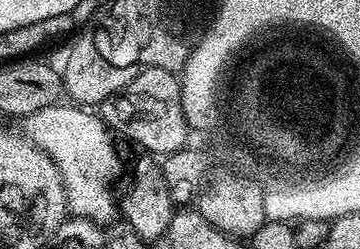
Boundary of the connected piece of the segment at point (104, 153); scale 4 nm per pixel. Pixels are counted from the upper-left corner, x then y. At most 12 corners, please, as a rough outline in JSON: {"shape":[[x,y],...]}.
{"shape":[[73,103],[24,118],[72,216],[115,217],[114,134]]}

